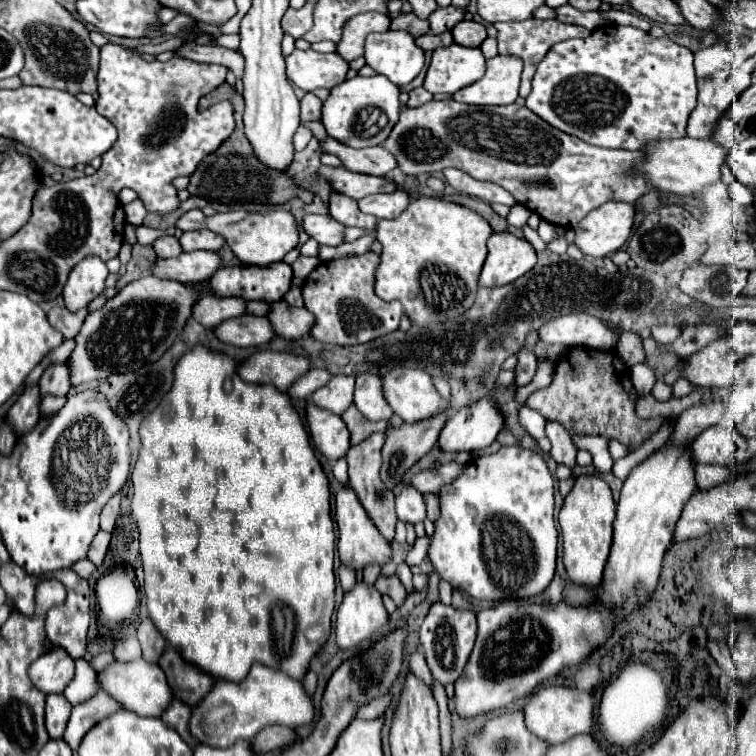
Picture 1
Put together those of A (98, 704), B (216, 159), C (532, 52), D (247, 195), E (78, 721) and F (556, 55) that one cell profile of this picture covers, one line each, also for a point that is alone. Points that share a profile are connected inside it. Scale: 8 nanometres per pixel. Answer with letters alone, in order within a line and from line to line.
A E
B D
C
F

